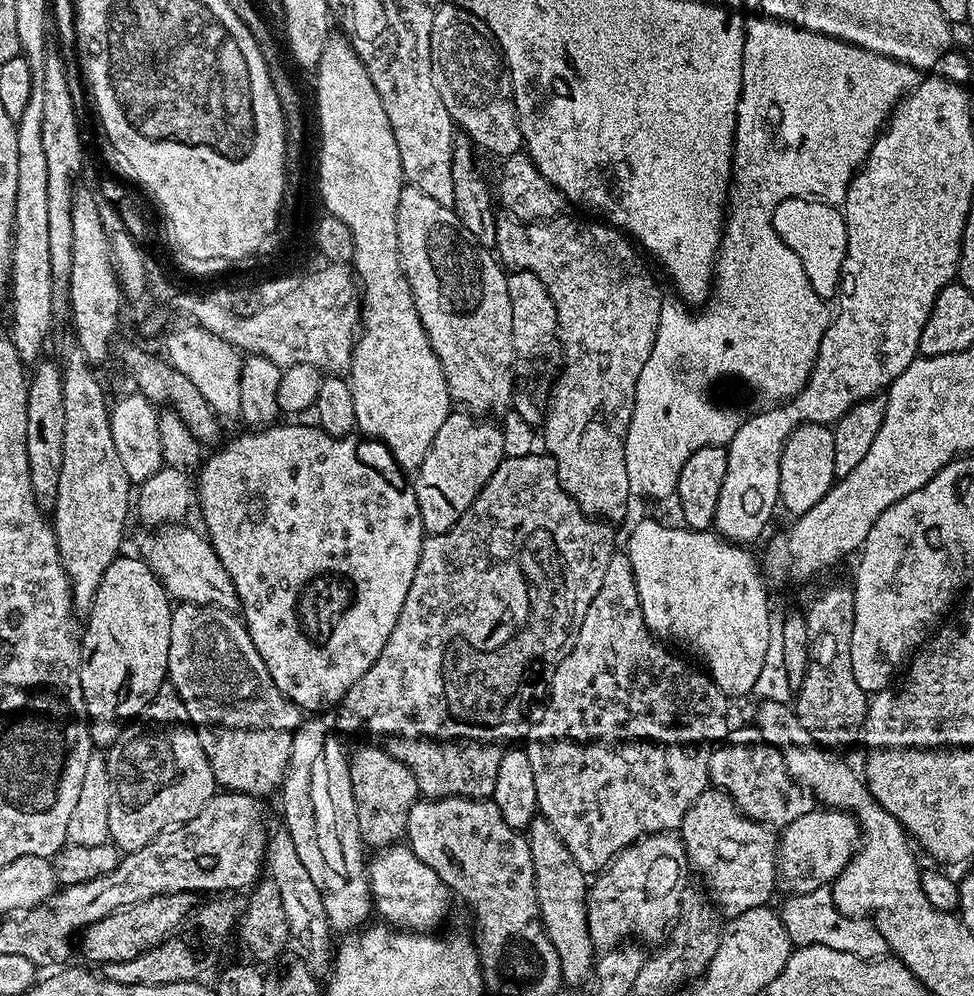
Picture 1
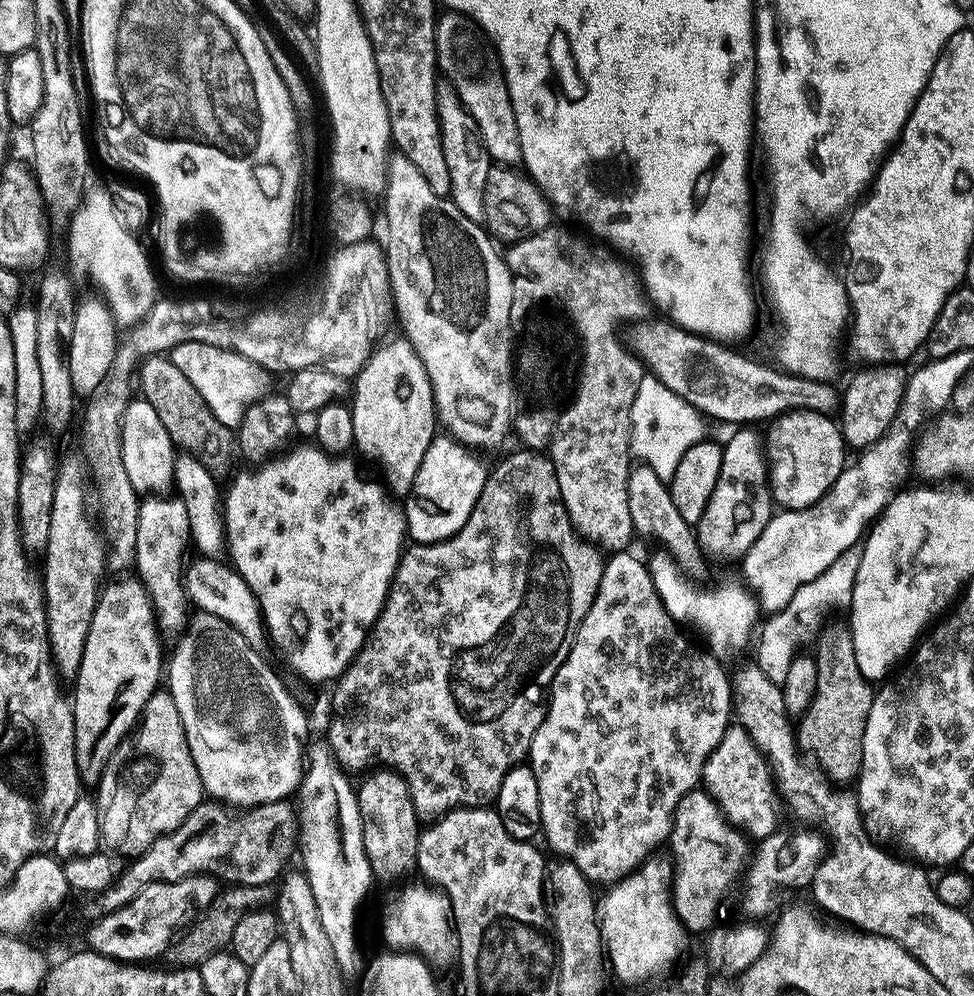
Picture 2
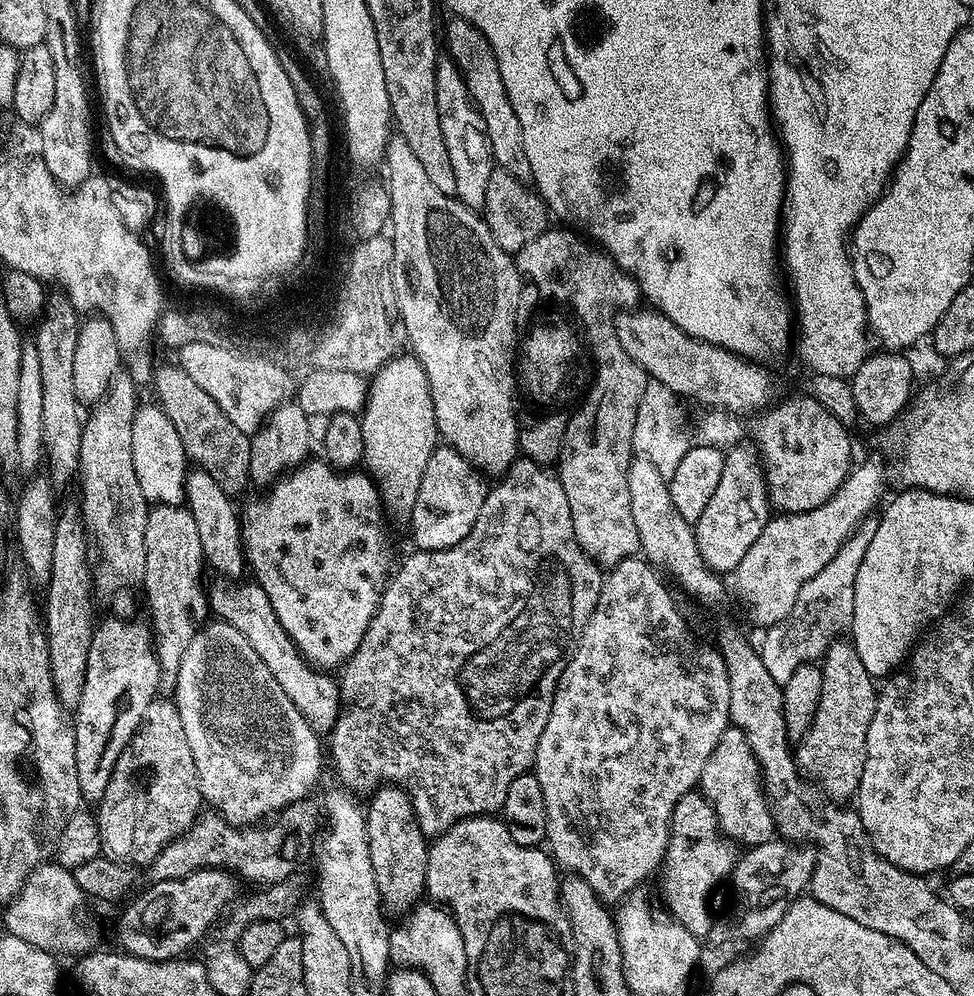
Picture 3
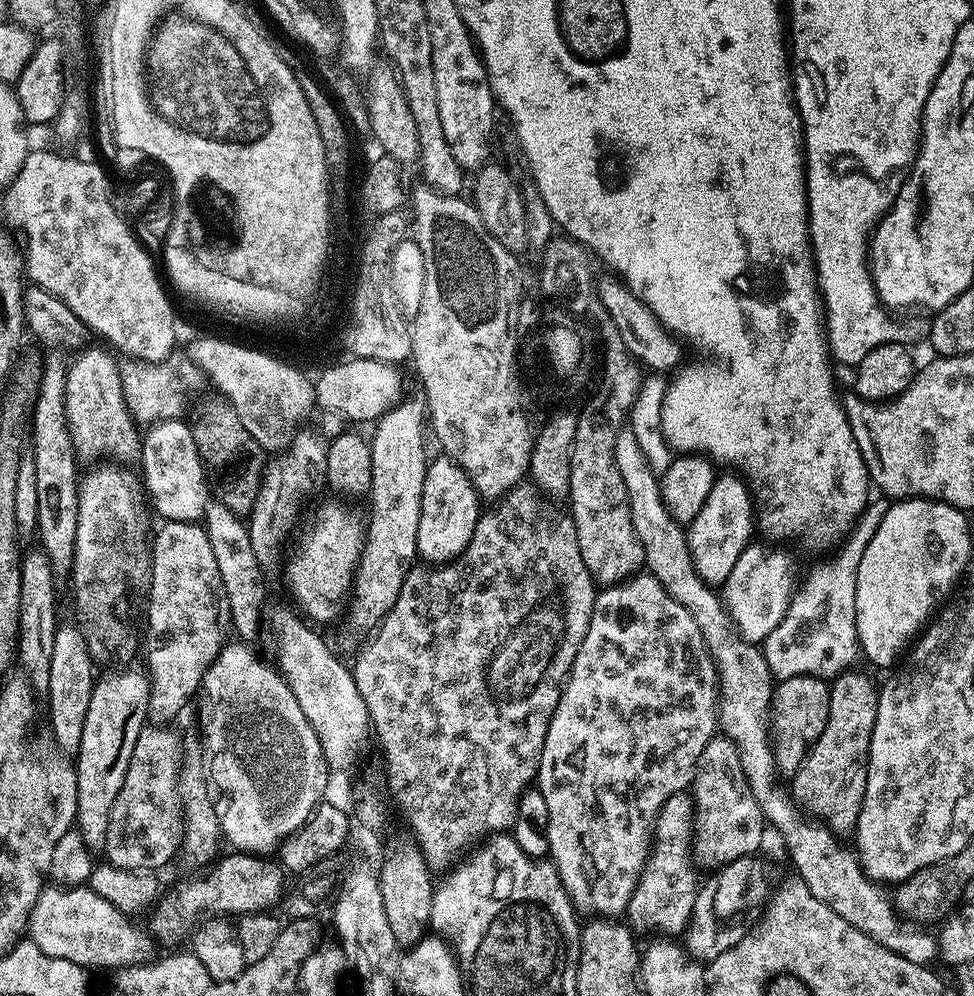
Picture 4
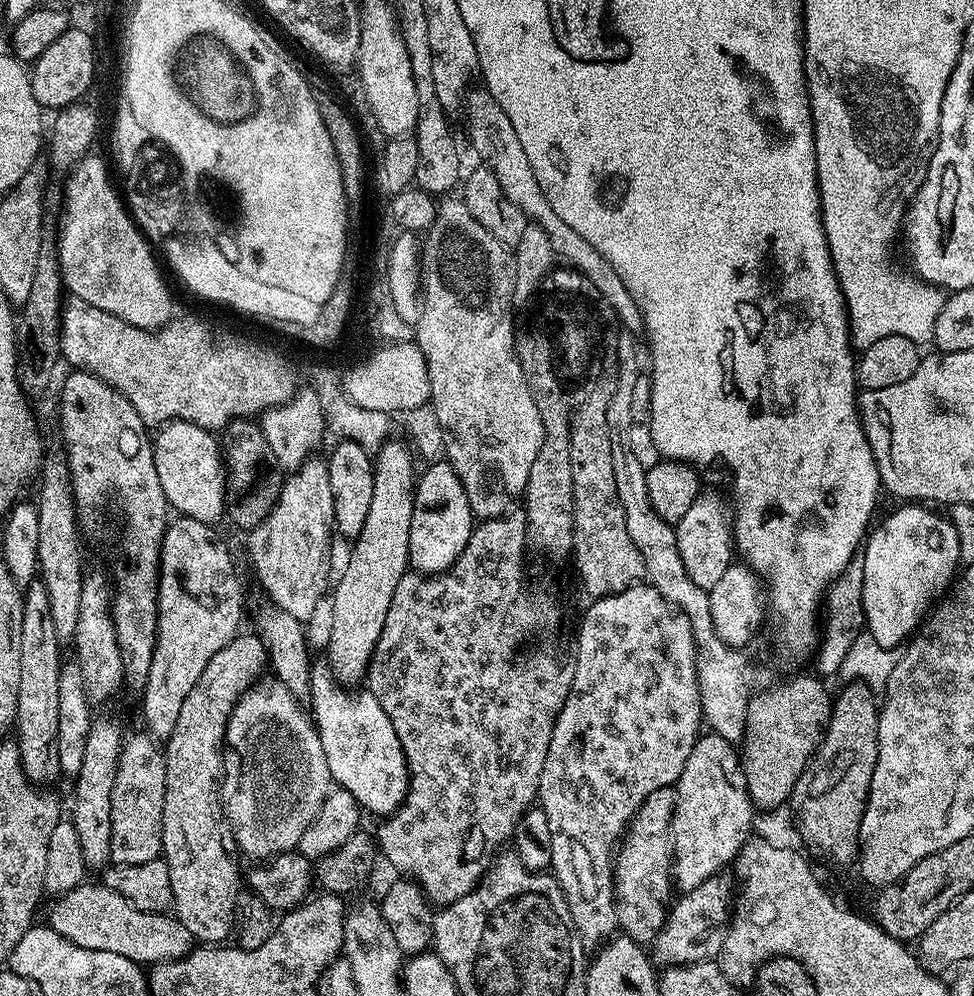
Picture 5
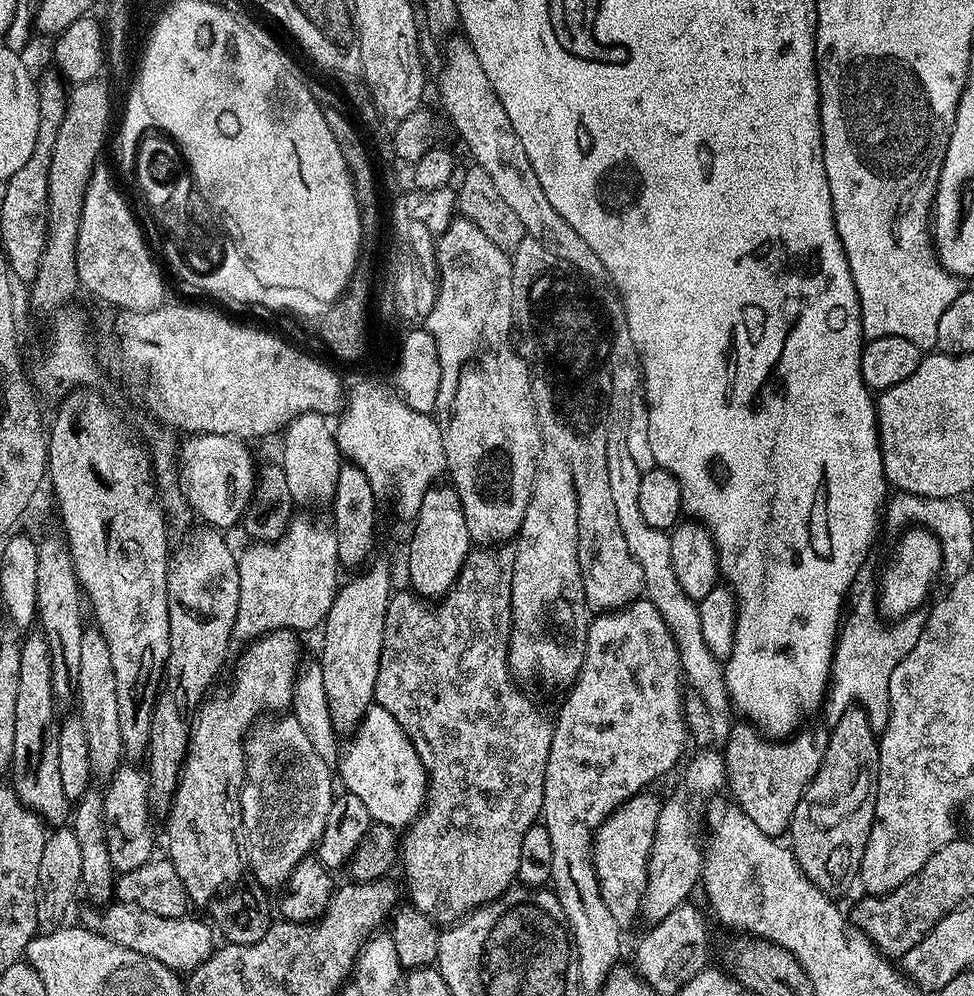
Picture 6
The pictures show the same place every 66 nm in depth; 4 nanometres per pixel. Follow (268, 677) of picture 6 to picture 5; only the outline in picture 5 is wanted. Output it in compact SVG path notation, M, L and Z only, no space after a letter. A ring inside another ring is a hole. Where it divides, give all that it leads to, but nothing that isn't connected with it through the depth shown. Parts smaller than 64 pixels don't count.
M237 634L225 648L218 650L218 654L214 654L214 658L210 658L210 666L206 666L202 678L198 678L194 690L190 690L190 694L186 694L186 702L182 702L182 714L178 714L178 722L174 726L172 735L167 737L166 740L166 755L164 758L164 761L166 762L166 798L164 799L164 813L162 814L162 858L168 867L168 881L172 887L172 898L174 901L174 915L176 919L182 922L182 926L186 926L186 930L190 930L193 939L204 946L223 945L225 941L227 941L224 939L226 939L227 936L229 939L229 937L233 935L234 909L238 903L238 897L241 895L240 884L242 888L242 870L240 872L239 868L236 866L235 858L232 857L233 849L230 847L230 840L226 835L225 817L223 815L216 816L216 808L218 812L216 779L220 776L220 748L222 752L222 749L226 744L224 739L224 728L228 725L228 716L232 713L232 705L240 699L242 693L248 691L248 689L252 687L254 681L261 675L259 672L262 671L263 668L266 668L266 665L269 663L268 650L264 646L263 639L256 634L253 634L253 636L244 635L245 634Z

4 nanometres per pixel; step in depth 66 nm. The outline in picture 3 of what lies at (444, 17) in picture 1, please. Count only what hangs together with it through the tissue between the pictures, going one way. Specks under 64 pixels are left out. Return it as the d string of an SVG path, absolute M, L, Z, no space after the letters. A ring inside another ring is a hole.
M454 18L450 20L446 30L449 57L456 63L464 75L467 90L475 101L483 116L484 129L487 131L488 144L491 146L493 161L497 167L508 172L514 179L527 188L534 186L533 171L527 161L526 150L522 141L522 126L514 106L510 105L509 95L506 94L505 83L502 82L501 71L498 70L497 59L494 58L493 48L489 40L472 24Z

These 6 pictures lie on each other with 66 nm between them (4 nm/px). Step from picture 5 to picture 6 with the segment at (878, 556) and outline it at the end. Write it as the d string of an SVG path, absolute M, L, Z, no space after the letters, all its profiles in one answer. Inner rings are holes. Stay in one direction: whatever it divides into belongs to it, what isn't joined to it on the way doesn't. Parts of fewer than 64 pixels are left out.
M912 526L901 532L904 533L896 544L896 553L889 558L888 565L880 576L878 608L888 618L899 618L917 611L921 607L920 603L927 598L936 575L938 577L941 575L944 563L944 555L938 538L929 528Z

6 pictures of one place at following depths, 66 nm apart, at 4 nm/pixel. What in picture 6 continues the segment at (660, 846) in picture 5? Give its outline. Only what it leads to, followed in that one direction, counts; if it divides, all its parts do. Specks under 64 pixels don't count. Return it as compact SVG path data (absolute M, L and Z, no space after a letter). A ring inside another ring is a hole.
M652 790L639 792L619 810L609 814L592 837L592 861L596 867L602 898L606 902L606 910L614 914L614 922L618 922L622 930L628 930L642 916L648 885L648 859L654 846L661 803L661 797L656 797Z

